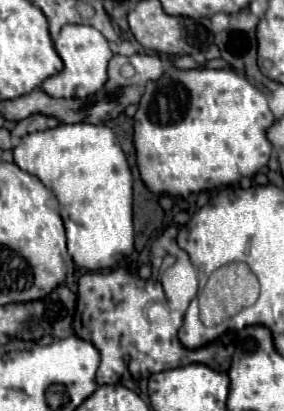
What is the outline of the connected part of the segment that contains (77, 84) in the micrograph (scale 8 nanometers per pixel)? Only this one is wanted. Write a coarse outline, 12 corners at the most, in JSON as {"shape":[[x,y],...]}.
{"shape":[[67,24],[55,40],[65,68],[41,84],[87,98],[107,82],[113,52],[99,30]]}

